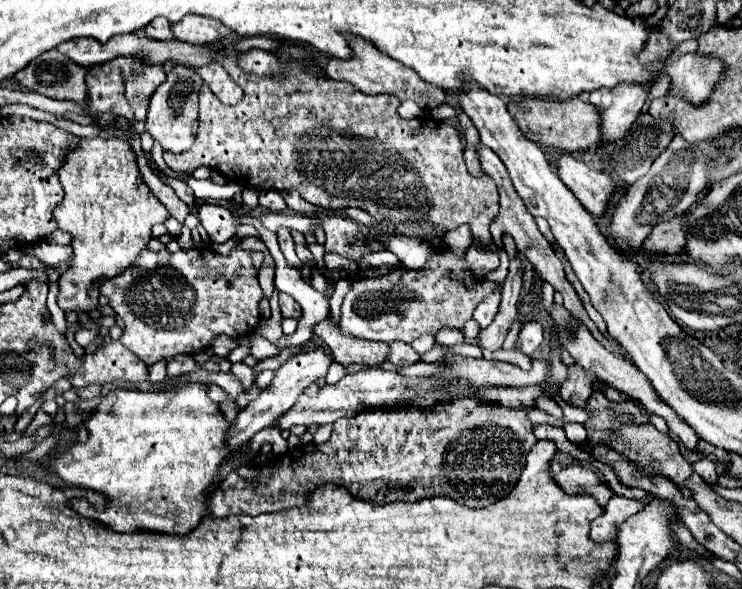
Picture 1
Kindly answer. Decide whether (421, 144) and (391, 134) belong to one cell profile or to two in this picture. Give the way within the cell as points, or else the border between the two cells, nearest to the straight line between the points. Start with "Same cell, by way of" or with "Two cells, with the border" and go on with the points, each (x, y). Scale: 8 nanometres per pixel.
Same cell, by way of (405, 142)

